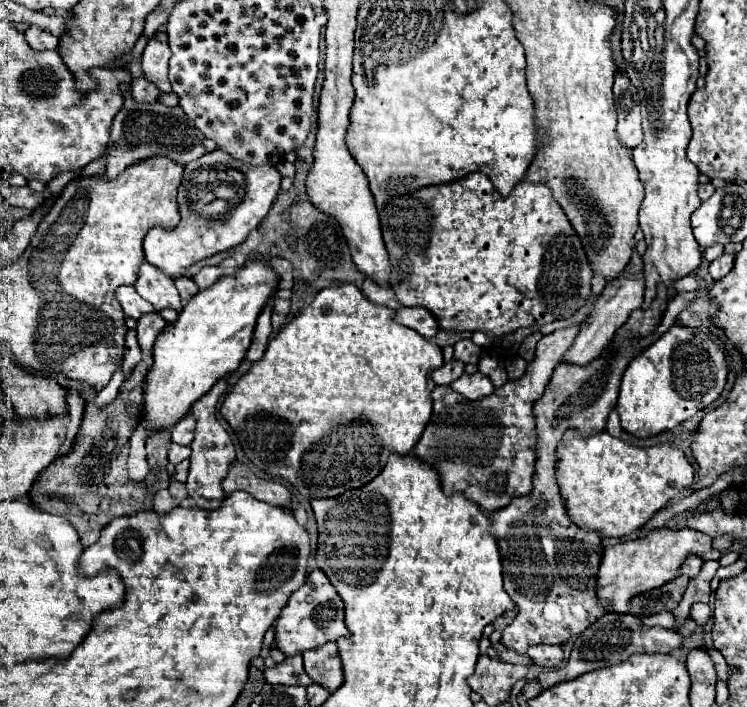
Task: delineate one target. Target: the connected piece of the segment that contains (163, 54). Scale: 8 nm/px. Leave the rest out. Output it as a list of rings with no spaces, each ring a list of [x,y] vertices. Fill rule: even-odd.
[[[151,39],[143,51],[143,75],[155,83],[163,93],[171,91],[171,83],[167,79],[167,63],[171,51],[167,43]]]

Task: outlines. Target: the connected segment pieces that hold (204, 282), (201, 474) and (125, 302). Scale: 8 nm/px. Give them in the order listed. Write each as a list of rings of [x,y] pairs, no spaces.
[[[203,267],[193,281],[201,289],[207,289],[207,287],[211,287],[215,283],[215,279],[221,279],[221,277],[223,277],[223,269],[221,267]]]
[[[225,379],[217,381],[213,385],[213,389],[209,393],[205,393],[193,407],[191,413],[197,419],[197,429],[195,429],[195,439],[191,443],[191,467],[189,467],[189,477],[187,477],[187,493],[189,497],[195,501],[195,507],[205,509],[205,511],[213,511],[215,507],[219,507],[225,499],[225,493],[221,489],[221,481],[227,477],[227,471],[231,467],[231,463],[235,461],[235,447],[231,443],[229,433],[225,431],[223,423],[217,417],[217,403],[221,399],[221,395],[225,393],[227,383]]]
[[[123,285],[115,291],[115,297],[117,301],[121,303],[123,307],[123,313],[127,317],[133,317],[133,319],[139,319],[141,315],[145,313],[153,313],[155,309],[151,307],[151,303],[147,303],[143,297],[139,297],[139,293],[135,291],[133,285]]]

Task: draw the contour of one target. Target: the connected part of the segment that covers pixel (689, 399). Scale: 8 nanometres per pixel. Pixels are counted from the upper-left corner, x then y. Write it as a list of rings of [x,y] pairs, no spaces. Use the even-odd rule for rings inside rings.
[[[673,325],[625,369],[615,407],[621,427],[639,439],[669,431],[709,407],[721,395],[725,381],[727,361],[719,345],[697,329]]]

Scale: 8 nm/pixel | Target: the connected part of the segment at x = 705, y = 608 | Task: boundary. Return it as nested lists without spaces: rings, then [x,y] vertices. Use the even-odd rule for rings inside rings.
[[[697,603],[695,607],[691,607],[691,617],[697,625],[705,625],[712,617],[712,609],[709,605],[703,605],[703,603]]]

